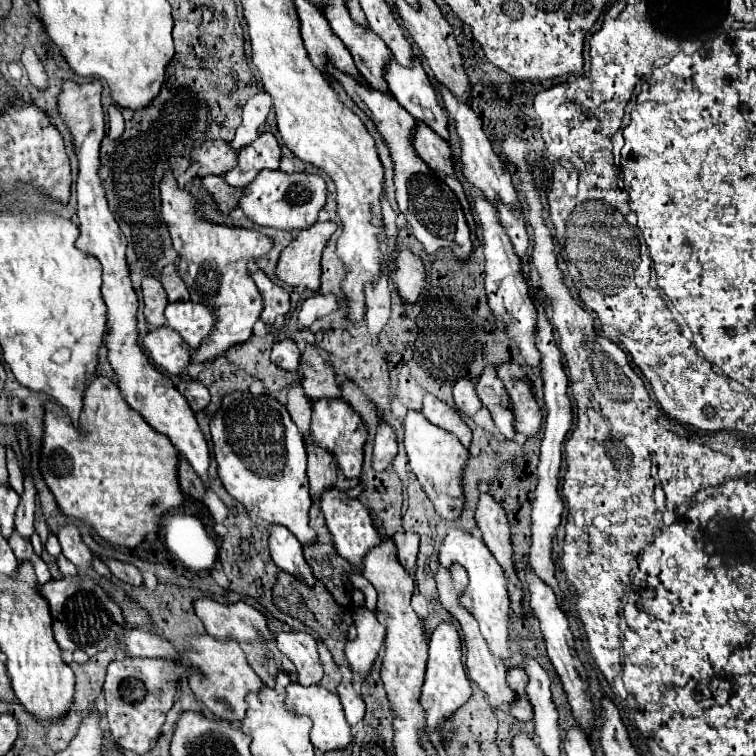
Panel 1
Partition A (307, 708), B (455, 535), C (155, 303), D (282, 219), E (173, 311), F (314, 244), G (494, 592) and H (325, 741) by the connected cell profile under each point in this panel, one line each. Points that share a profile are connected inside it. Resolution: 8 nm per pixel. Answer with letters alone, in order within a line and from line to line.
A H
B G
C
D
E
F

